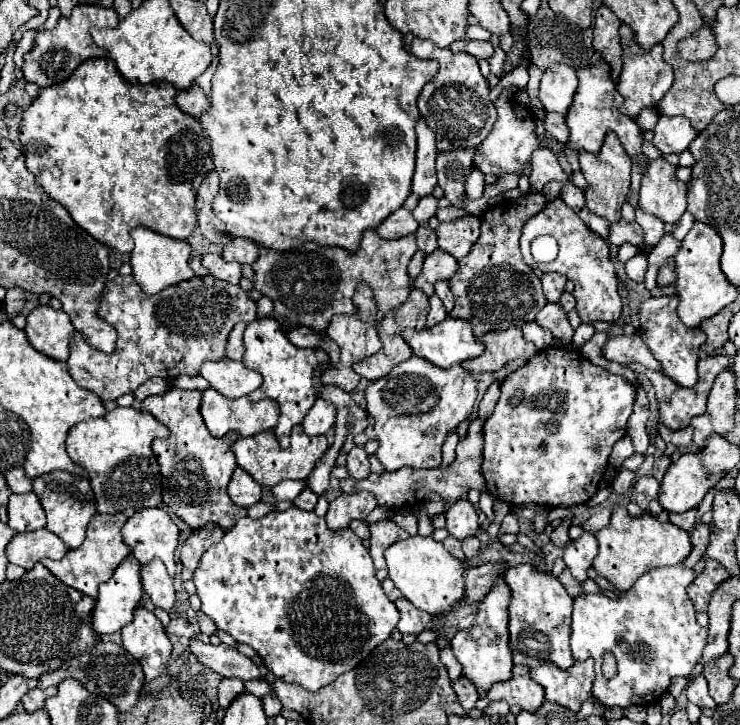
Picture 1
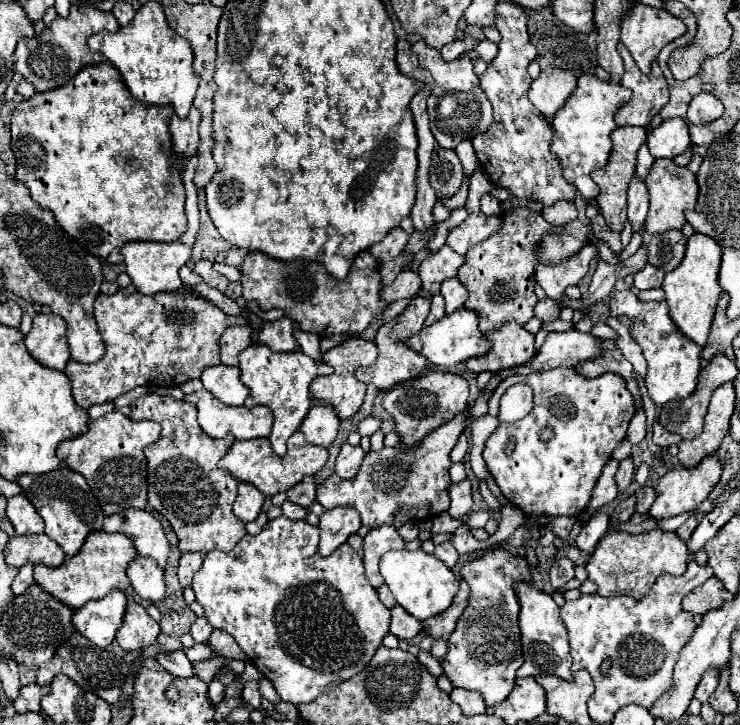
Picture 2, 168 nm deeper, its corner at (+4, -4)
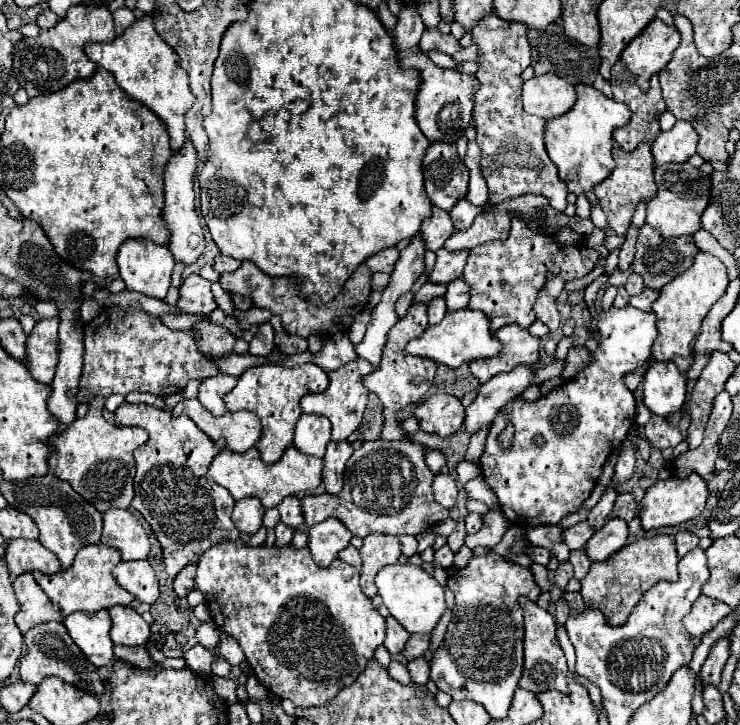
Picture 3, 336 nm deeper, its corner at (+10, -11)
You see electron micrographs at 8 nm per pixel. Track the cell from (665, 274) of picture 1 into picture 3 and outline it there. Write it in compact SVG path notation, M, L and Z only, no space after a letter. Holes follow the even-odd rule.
M642 225L638 241L636 241L636 255L634 255L634 261L632 261L632 269L634 269L634 273L644 277L646 287L660 289L666 283L670 283L672 279L676 279L678 275L682 275L692 265L692 259L694 259L696 253L698 253L698 247L694 245L692 235L664 239L650 225Z

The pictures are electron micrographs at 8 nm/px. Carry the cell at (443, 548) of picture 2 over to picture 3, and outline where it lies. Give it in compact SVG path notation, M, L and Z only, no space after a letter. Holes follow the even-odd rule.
M444 545L444 547L440 547L440 549L434 553L434 561L436 561L438 565L442 565L444 569L450 569L450 565L454 563L454 553L450 551L448 545Z

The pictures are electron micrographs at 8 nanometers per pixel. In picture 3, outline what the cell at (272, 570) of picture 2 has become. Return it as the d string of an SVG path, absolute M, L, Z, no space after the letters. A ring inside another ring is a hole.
M242 541L218 543L198 561L196 589L206 597L214 625L240 643L256 679L272 695L290 699L296 707L324 705L336 697L340 689L356 681L376 647L384 643L386 621L362 593L358 569L342 559L334 559L330 567L320 569L312 561L308 547L278 547L276 543L270 547L248 547Z

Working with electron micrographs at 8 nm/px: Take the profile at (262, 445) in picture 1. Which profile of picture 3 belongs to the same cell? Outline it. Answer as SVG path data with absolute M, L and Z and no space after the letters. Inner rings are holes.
M290 445L280 457L280 461L270 463L270 465L260 459L256 447L248 449L244 455L224 449L214 457L206 477L222 485L224 489L228 489L236 501L244 497L258 497L264 507L276 507L286 495L302 495L302 493L316 491L322 479L320 473L322 473L322 459L310 457L302 453L300 449L296 449L294 445Z

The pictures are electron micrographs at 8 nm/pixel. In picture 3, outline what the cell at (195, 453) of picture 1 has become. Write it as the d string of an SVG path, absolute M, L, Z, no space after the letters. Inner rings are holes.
M122 403L116 409L116 425L136 425L150 435L150 441L134 451L136 495L132 507L144 515L160 541L166 573L170 577L176 577L188 563L198 563L212 545L240 539L240 531L230 519L234 509L230 491L206 479L206 471L220 449L196 427L196 423L192 423L192 419L188 419L188 415L182 413L180 417L172 417L170 411L162 411L154 405Z

